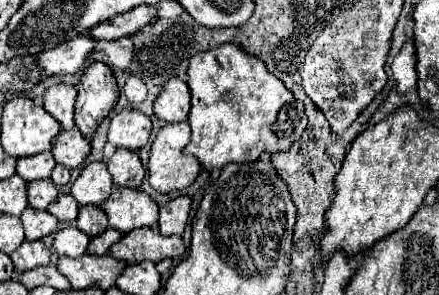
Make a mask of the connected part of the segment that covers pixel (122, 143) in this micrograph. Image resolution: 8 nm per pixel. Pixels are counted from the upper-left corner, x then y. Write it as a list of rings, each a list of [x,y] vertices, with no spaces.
[[[122,110],[114,114],[108,128],[108,142],[116,148],[126,148],[138,152],[146,146],[150,138],[152,122],[146,114],[138,110]]]

